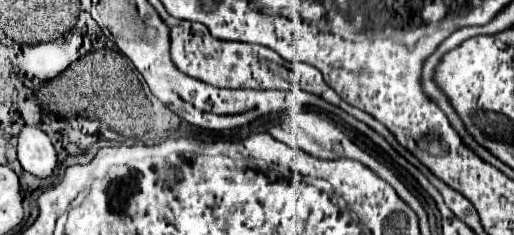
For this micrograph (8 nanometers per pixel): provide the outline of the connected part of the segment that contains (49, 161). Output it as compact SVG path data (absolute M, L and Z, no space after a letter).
M22 125L18 133L18 161L24 171L36 177L48 177L56 167L56 151L38 125Z

